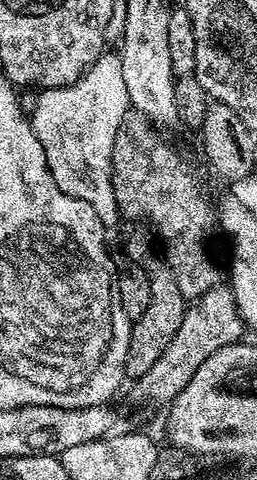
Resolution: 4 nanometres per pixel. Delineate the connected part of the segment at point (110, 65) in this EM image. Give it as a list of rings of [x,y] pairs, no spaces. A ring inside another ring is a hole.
[[[115,52],[101,54],[95,64],[85,70],[79,80],[57,89],[41,90],[38,95],[33,114],[30,113],[29,119],[33,131],[43,146],[48,168],[56,186],[67,195],[91,204],[96,215],[106,226],[112,226],[116,221],[119,222],[121,217],[118,205],[115,204],[113,184],[113,152],[115,135],[119,130],[120,121],[131,108],[120,55]]]

